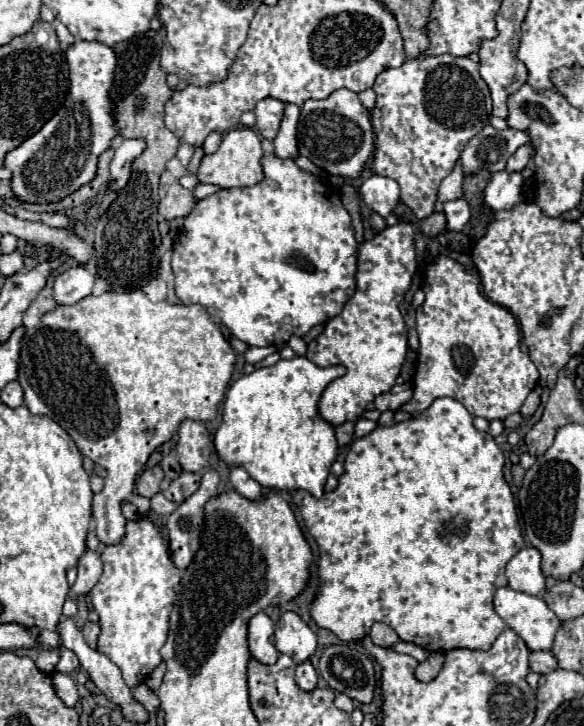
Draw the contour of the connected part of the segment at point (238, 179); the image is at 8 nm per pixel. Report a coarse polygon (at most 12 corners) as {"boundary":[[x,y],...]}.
{"boundary":[[252,128],[224,134],[202,158],[198,180],[220,188],[254,186],[262,144]]}

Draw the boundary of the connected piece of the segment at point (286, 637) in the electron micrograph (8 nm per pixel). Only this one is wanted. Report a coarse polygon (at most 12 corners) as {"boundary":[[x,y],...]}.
{"boundary":[[294,612],[274,632],[276,650],[304,664],[316,634]]}

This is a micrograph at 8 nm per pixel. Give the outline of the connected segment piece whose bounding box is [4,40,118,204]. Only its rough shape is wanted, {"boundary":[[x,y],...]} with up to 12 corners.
{"boundary":[[66,50],[70,92],[6,154],[12,192],[58,202],[96,174],[118,134],[116,56]]}

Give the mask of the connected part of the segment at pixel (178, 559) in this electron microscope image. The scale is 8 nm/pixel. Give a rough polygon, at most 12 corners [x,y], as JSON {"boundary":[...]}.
{"boundary":[[216,470],[168,516],[168,548],[184,570],[200,546],[202,506],[218,494]]}

